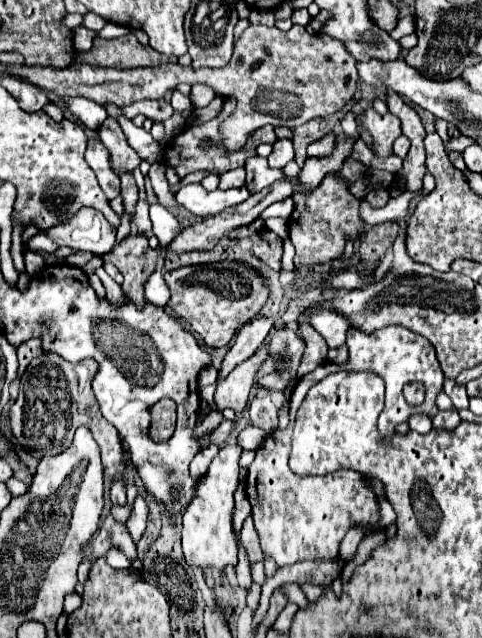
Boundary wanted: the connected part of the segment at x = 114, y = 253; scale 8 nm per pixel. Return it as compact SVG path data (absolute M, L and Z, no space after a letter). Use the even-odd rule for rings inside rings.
M128 234L102 258L104 262L114 264L124 274L122 290L138 306L144 304L144 282L154 272L158 252L160 246L156 250L150 248L146 234Z

